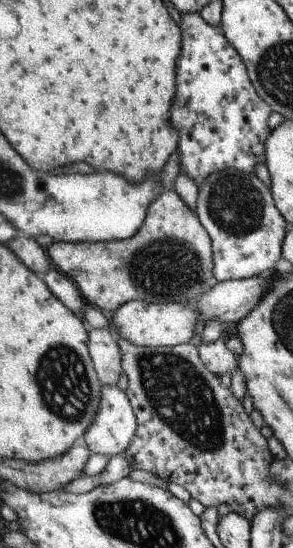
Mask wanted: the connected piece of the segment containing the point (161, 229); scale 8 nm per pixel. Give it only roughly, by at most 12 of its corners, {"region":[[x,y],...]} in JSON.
{"region":[[175,190],[132,236],[52,242],[51,266],[107,315],[193,302],[209,236]]}

